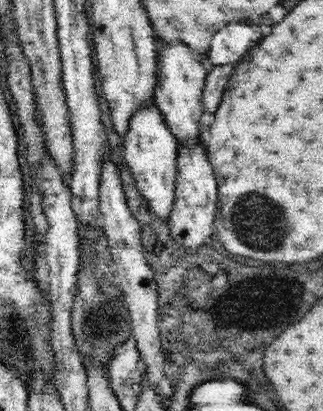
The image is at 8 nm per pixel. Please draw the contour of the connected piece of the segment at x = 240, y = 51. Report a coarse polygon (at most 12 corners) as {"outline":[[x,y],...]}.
{"outline":[[232,22],[214,34],[212,64],[236,64],[264,34],[256,24]]}

